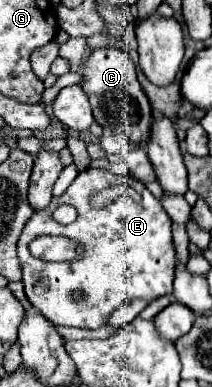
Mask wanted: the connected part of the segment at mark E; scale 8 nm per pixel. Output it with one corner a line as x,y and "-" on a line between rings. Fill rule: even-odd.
86,169
70,183
64,195
54,197
48,209
34,213
24,225
18,239
18,259
22,267
22,283
28,301
54,325
98,329
106,325
110,313
132,299
158,299
172,293
174,281
174,245
172,245
172,221
162,203
138,181
114,175
106,169
-
128,183
142,195
142,205
136,205
132,197
118,197
104,209
92,207
92,195
108,187
-
60,205
72,205
78,217
70,225
54,221
52,213
-
40,235
64,235
84,245
84,255
72,263
48,263
32,257
28,243
-
72,291
84,291
84,299
72,299

